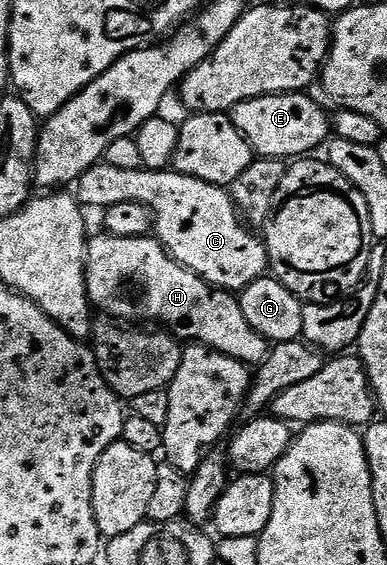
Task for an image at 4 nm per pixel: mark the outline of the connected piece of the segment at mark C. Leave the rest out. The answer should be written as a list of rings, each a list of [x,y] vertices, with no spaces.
[[[98,164],[76,183],[75,197],[85,208],[104,208],[124,202],[143,204],[153,215],[152,229],[165,251],[216,289],[240,292],[266,273],[269,257],[264,241],[258,235],[256,238],[253,235],[256,233],[242,222],[224,186],[178,174],[172,168],[128,170]]]

